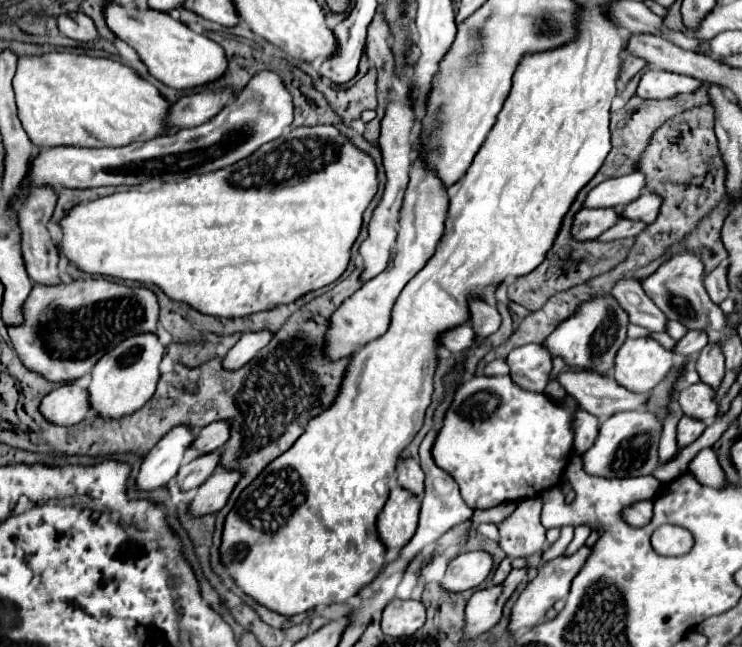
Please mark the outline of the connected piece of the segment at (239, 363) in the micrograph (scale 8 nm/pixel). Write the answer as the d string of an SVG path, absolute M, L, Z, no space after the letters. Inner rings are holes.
M249 332L243 334L239 338L239 342L227 352L227 356L223 358L223 368L229 372L235 372L239 368L243 368L245 364L249 364L261 348L265 348L265 344L269 344L271 334L269 332Z

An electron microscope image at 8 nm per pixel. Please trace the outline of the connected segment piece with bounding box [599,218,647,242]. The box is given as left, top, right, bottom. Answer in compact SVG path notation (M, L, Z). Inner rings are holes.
M623 218L623 220L619 220L619 224L615 224L613 228L609 228L607 232L603 232L603 236L599 236L599 240L609 242L609 240L619 240L619 238L633 238L633 236L637 236L643 228L647 228L645 222Z

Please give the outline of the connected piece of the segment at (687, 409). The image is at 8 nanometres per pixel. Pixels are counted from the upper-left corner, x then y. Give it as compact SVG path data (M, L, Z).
M703 382L683 388L679 392L677 402L683 414L695 420L711 420L717 416L717 410L719 410L717 400L715 400L715 390L707 388L707 384Z

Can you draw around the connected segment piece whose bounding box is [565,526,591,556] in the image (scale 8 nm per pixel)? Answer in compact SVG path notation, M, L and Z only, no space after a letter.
M577 526L575 528L575 538L573 538L573 542L567 546L567 552L565 554L573 554L573 552L577 552L583 544L585 544L585 540L587 540L587 536L589 536L589 526Z

